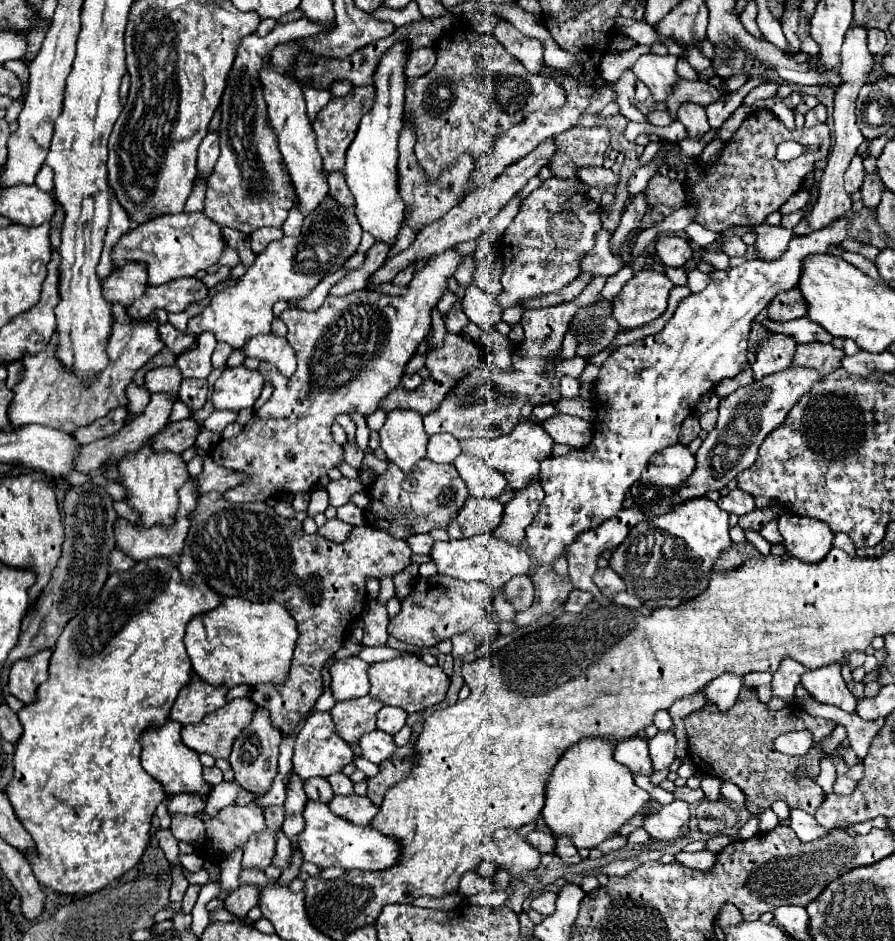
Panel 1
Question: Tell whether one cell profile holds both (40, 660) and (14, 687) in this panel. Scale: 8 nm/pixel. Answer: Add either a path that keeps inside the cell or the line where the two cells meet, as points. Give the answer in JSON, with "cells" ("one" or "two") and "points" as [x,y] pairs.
{"cells":"one","points":[[20,686]]}

